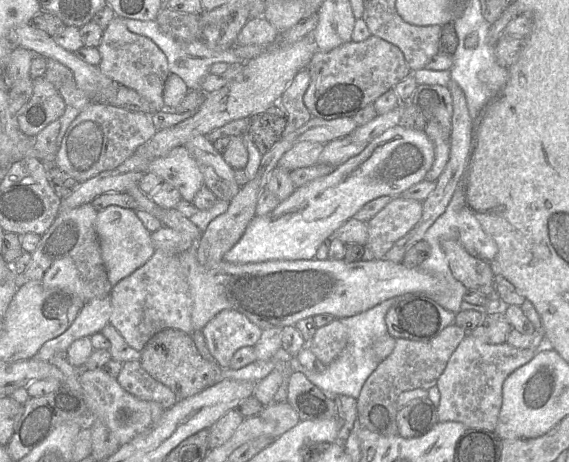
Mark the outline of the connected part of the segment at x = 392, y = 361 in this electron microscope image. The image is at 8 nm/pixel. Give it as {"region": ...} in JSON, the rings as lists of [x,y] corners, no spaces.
{"region":[[[451,324],[437,336],[428,341],[415,341],[404,338],[396,339],[391,354],[382,360],[365,381],[357,400],[357,417],[361,428],[381,436],[399,434],[397,426],[398,396],[407,390],[428,390],[437,384],[448,360],[466,333],[460,326]]]}

